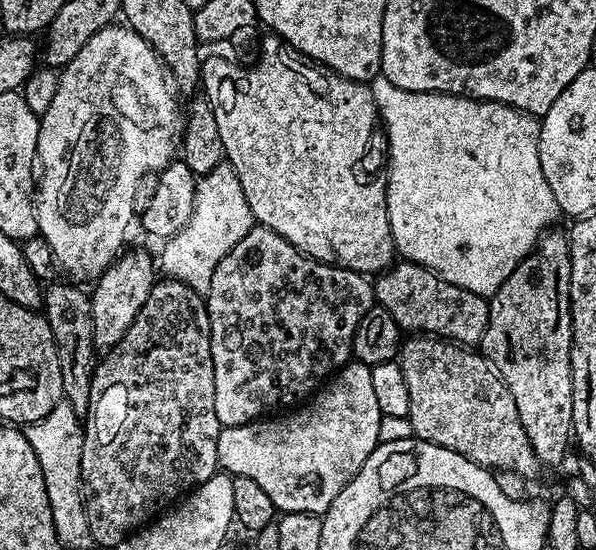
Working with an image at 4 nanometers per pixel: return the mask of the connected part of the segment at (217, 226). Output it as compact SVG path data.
M224 164L213 168L213 172L202 175L196 181L193 214L189 216L189 222L181 228L181 232L162 243L163 251L157 254L158 269L166 277L184 282L189 288L205 296L211 290L213 272L217 272L217 264L225 260L228 252L254 225L256 220L245 200L245 192L241 192L241 184L233 167Z

